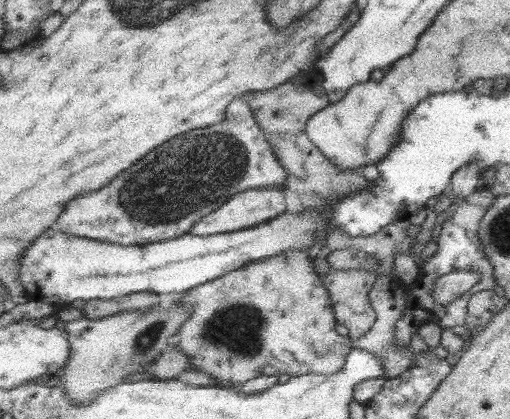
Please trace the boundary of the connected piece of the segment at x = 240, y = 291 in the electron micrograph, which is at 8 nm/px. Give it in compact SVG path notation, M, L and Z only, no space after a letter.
M294 250L293 252L281 253L272 257L265 257L261 260L251 261L240 269L227 273L224 277L209 281L197 288L189 289L186 295L180 299L183 303L191 305L191 316L171 338L170 346L177 346L184 353L191 357L191 365L194 370L208 373L214 380L220 383L233 382L234 384L245 384L261 376L280 376L289 375L290 377L304 376L310 373L322 374L326 377L334 375L345 368L345 363L349 353L354 349L353 341L348 336L343 336L337 330L337 317L334 313L333 301L329 294L329 289L323 284L321 277L317 274L316 265L304 250Z

